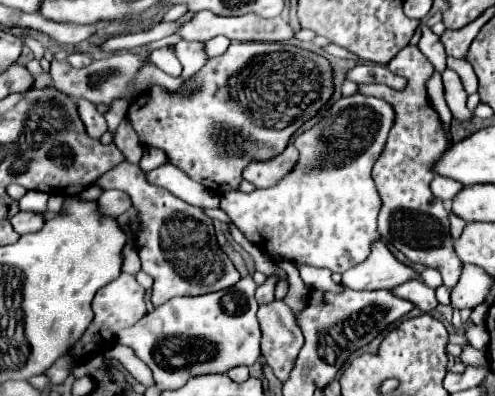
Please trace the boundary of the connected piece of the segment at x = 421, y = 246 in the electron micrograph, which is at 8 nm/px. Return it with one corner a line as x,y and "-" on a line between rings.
408,45
406,49
402,49
387,66
396,75
406,77
408,85
404,91
394,91
388,85
360,85
360,93
376,95
388,101
396,113
394,133
390,133
388,143
372,171
374,183
382,197
378,233
398,251
402,251
412,263
438,269
442,273
444,285
452,289
460,279
462,261
456,257
454,251
448,211
444,203
438,201
430,191
430,181
436,175
432,171
432,165
436,165
440,153
444,153
446,149
442,121
438,113
430,107
430,99
426,93
426,81
434,73
434,67
416,45

